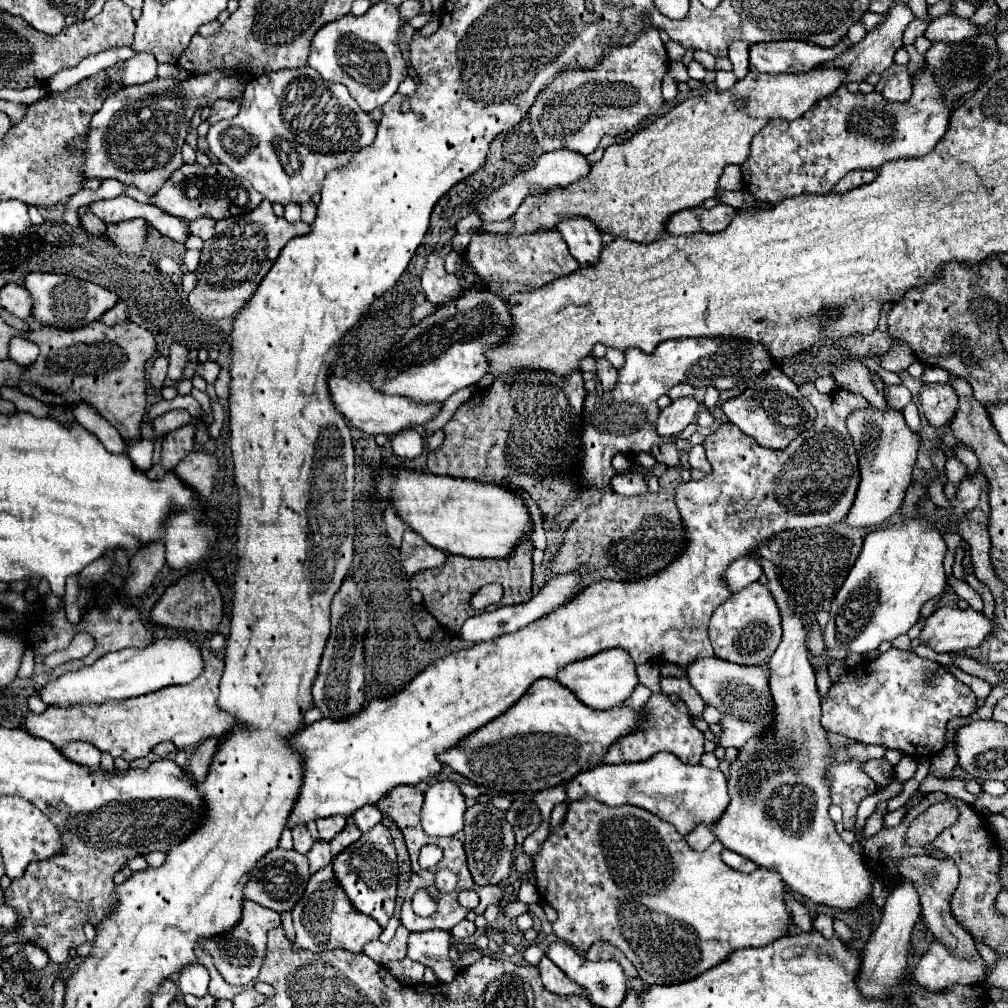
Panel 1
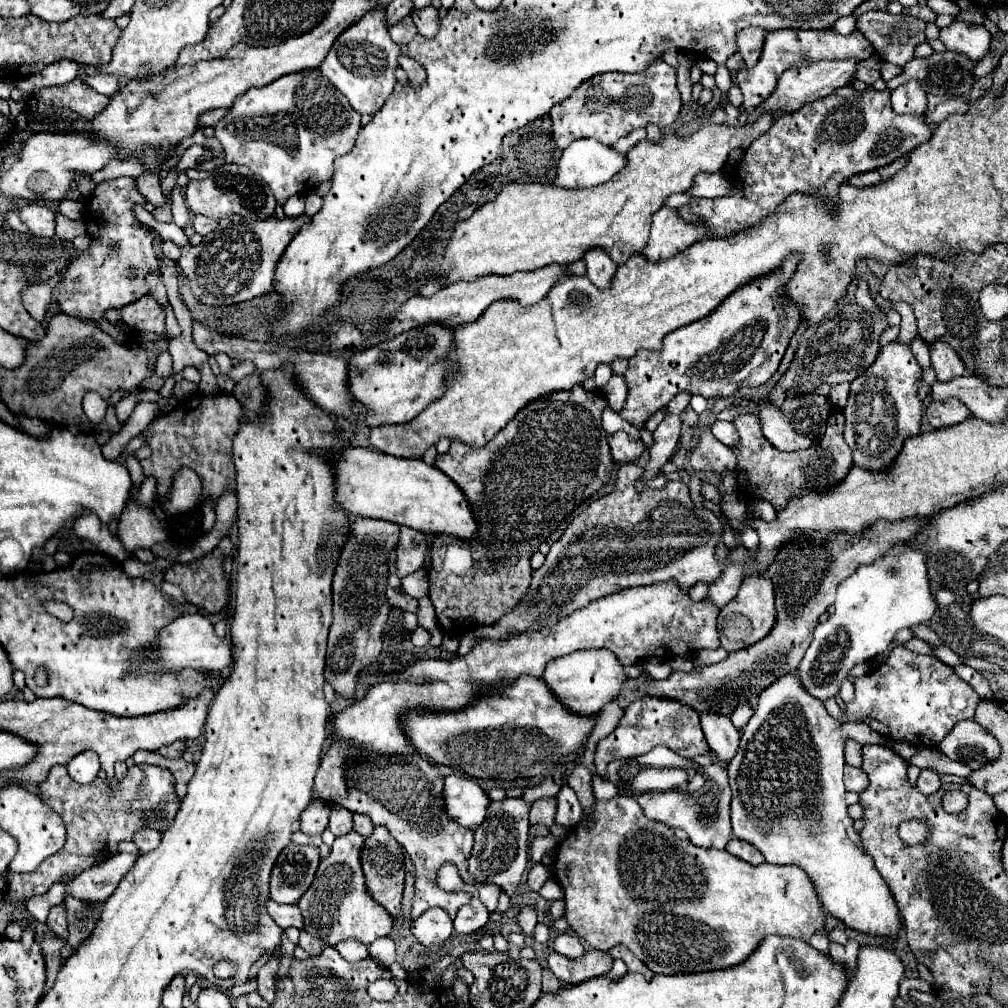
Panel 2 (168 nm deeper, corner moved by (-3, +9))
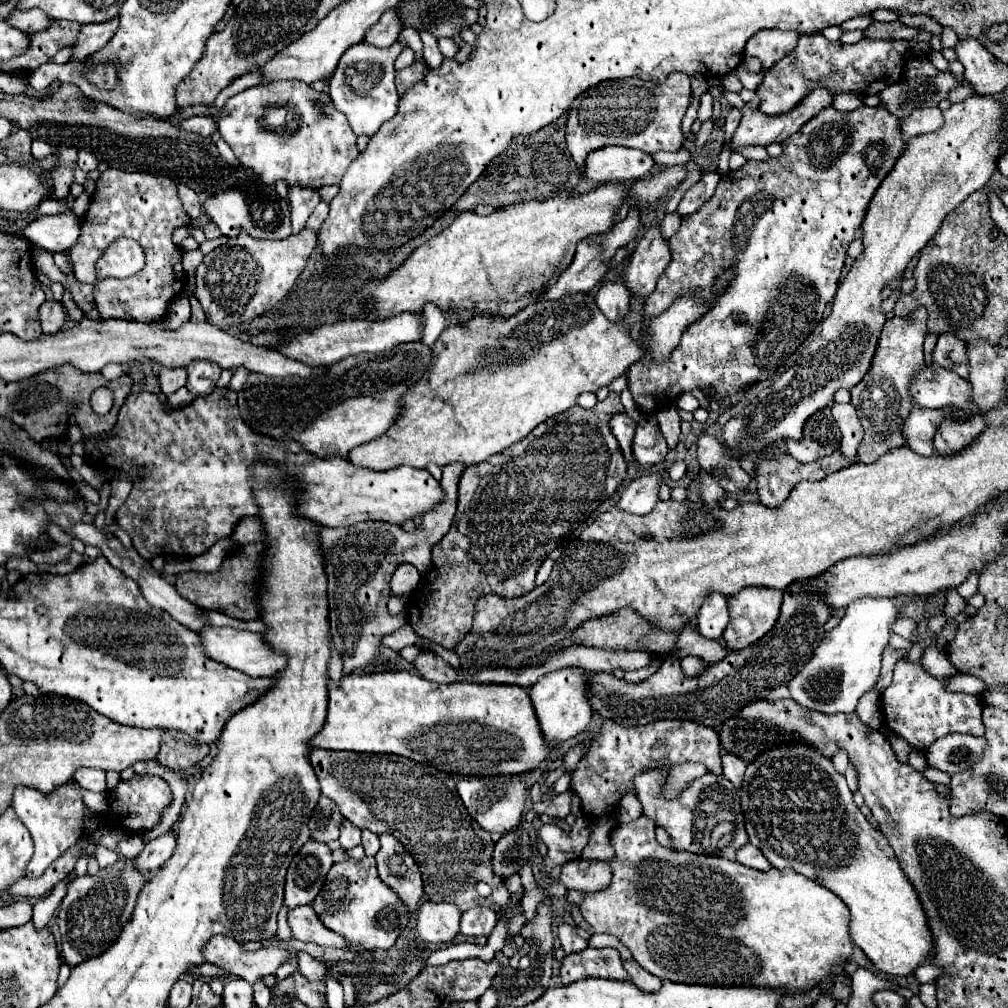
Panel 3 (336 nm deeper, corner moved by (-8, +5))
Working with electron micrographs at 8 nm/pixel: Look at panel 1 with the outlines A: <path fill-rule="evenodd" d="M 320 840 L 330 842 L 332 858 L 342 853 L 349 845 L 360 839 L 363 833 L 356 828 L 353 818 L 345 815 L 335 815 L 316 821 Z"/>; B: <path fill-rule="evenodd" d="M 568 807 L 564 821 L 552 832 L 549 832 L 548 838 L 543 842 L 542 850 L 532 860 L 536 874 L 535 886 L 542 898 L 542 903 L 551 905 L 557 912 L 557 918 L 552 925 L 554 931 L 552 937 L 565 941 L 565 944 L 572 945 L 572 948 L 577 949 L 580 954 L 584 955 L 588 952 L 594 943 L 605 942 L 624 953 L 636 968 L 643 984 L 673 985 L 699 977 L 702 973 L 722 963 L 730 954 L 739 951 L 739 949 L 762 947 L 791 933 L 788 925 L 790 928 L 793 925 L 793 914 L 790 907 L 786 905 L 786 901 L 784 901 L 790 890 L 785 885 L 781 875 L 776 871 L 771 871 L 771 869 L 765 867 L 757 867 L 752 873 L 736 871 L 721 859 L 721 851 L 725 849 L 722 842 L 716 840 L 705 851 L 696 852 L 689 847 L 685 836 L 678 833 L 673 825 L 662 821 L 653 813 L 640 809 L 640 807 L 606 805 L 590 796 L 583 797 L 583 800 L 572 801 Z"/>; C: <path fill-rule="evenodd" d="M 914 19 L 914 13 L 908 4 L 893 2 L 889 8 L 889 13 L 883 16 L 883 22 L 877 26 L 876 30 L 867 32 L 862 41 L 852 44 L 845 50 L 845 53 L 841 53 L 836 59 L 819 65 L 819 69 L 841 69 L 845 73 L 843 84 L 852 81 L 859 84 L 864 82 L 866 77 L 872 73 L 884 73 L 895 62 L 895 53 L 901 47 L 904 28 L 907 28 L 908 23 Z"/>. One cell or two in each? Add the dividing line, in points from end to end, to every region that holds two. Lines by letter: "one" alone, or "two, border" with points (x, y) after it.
A: two, border (347, 816), (344, 828), (328, 841)
B: one
C: one

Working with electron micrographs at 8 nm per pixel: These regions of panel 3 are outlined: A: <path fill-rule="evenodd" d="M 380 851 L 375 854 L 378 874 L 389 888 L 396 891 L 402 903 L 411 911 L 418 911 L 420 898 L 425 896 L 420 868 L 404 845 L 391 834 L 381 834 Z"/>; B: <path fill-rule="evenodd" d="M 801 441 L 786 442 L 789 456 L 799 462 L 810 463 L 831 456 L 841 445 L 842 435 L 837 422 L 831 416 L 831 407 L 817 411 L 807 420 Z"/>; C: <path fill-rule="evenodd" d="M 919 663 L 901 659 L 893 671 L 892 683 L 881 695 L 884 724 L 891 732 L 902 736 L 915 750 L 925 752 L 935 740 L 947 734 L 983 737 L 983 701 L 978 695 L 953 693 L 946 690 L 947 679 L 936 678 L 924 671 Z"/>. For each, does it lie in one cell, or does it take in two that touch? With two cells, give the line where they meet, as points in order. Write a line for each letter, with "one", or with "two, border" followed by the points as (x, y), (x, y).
A: one
B: one
C: one

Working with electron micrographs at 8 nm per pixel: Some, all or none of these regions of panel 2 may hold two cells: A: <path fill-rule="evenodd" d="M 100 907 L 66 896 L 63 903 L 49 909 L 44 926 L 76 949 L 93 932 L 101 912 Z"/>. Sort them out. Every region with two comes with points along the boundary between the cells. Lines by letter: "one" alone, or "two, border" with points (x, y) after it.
A: two, border (62, 903), (67, 921), (66, 941)

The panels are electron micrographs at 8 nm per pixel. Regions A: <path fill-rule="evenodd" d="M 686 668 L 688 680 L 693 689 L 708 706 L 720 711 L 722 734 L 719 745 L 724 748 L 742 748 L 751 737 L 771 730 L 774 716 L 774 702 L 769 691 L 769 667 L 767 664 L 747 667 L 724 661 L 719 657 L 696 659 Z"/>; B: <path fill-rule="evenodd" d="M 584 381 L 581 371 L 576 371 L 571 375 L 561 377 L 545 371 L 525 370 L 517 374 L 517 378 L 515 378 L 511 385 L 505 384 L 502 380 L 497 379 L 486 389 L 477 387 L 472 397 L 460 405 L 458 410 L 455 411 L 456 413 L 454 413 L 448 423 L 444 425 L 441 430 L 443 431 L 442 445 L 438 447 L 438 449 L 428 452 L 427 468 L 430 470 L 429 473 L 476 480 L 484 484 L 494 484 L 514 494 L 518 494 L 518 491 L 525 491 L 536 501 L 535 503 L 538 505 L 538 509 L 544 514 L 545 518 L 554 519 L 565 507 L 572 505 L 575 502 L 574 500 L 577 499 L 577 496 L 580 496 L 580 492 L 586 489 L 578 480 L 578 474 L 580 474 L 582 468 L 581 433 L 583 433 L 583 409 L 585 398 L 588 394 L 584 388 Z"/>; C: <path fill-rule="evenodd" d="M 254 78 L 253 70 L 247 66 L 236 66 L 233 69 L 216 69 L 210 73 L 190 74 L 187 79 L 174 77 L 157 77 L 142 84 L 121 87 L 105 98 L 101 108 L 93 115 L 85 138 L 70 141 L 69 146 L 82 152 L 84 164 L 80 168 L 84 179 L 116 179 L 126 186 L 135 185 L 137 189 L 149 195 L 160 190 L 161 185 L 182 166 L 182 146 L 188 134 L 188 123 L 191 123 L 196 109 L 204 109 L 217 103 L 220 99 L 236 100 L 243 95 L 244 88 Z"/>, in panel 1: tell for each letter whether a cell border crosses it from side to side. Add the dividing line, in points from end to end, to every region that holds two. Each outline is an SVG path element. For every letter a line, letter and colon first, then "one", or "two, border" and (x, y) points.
A: one
B: one
C: one

